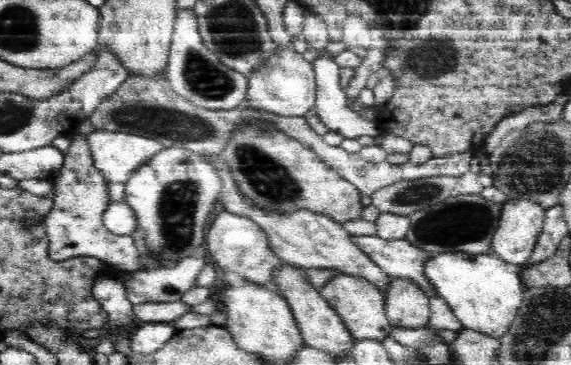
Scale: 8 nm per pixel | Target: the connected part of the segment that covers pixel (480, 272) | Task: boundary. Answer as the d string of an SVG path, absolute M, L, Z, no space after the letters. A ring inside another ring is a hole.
M447 252L433 255L425 266L425 276L433 283L436 297L449 304L462 325L496 340L510 330L524 300L525 288L519 278L519 266L505 262L493 253L468 255Z

